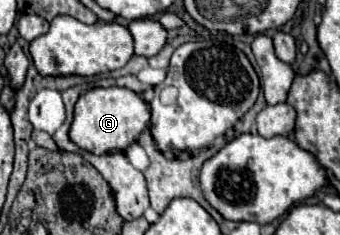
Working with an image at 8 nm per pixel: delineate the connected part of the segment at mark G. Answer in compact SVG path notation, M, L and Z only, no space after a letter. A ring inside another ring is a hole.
M90 88L80 94L74 106L74 120L70 126L70 140L92 154L106 154L112 150L124 150L132 144L140 132L148 126L150 112L146 102L128 88Z

